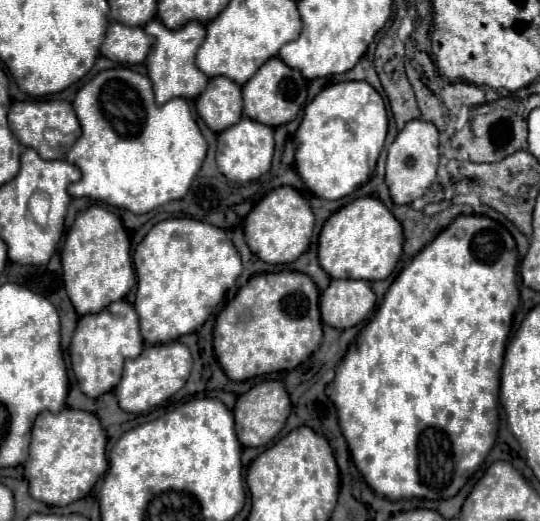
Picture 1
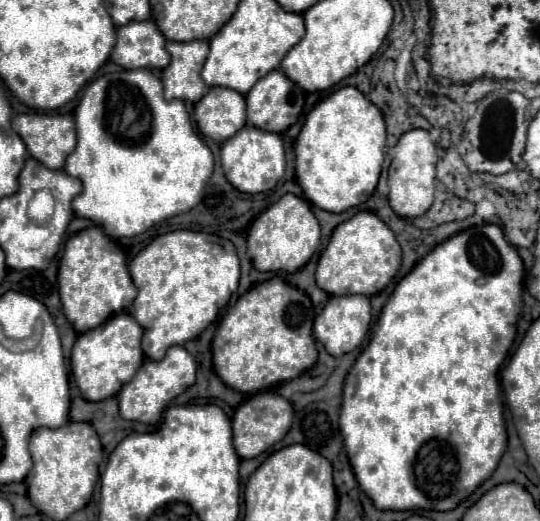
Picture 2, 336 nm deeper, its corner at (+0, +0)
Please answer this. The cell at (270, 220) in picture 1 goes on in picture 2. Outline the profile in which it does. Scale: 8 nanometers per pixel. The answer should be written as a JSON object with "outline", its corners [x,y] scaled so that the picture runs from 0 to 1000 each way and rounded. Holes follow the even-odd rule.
{"outline":[[[528,372],[465,430],[457,488],[480,522],[550,522],[583,488],[591,464],[591,426],[576,407],[572,388],[565,380],[550,380],[546,372]]]}

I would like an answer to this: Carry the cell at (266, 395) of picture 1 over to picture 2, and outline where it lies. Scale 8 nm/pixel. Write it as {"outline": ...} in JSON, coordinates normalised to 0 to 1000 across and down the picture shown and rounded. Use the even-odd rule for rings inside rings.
{"outline":[[[483,752],[450,772],[431,798],[431,856],[446,883],[472,879],[498,864],[506,852],[524,845],[524,837],[535,829],[543,814],[543,779],[531,764],[506,756],[506,752]]]}

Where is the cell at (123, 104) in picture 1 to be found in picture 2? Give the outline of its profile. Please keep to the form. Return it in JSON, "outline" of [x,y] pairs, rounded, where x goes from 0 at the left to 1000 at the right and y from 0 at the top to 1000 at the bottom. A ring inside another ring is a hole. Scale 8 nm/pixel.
{"outline":[[[224,134],[224,138],[194,142],[194,146],[183,146],[180,154],[172,154],[157,169],[154,188],[150,188],[143,211],[139,211],[139,242],[143,242],[143,284],[124,299],[120,330],[154,349],[154,369],[135,384],[135,403],[139,403],[139,415],[150,415],[150,418],[161,418],[161,422],[183,430],[202,457],[243,457],[243,453],[265,449],[280,434],[287,434],[287,430],[294,430],[309,418],[320,418],[335,407],[346,407],[346,403],[354,403],[369,392],[369,384],[376,376],[376,365],[380,365],[380,353],[394,334],[394,296],[383,284],[383,276],[361,257],[361,250],[354,242],[354,226],[343,211],[343,200],[335,192],[309,196],[302,188],[298,154],[291,146],[283,146],[280,134]]]}

